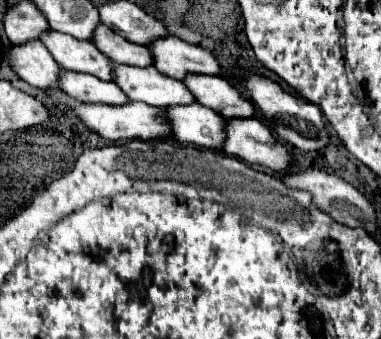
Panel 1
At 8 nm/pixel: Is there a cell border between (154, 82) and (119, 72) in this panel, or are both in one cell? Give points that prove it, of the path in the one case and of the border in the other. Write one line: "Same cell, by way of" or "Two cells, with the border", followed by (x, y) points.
Same cell, by way of (131, 72)

